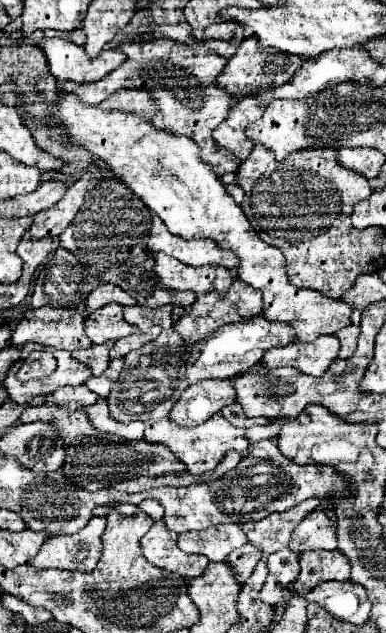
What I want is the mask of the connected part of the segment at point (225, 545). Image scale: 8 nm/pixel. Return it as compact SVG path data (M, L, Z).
M221 524L201 532L185 532L179 536L179 548L187 554L201 554L213 562L223 562L225 552L241 548L247 542L241 526Z

